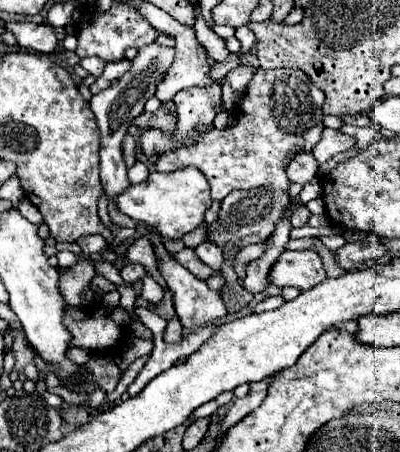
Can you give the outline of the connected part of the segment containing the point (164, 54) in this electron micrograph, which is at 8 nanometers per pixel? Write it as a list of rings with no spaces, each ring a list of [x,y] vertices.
[[[156,42],[144,46],[138,50],[136,58],[132,60],[130,70],[116,80],[114,86],[102,90],[100,94],[92,96],[90,108],[96,116],[96,124],[100,130],[100,178],[102,186],[108,198],[116,198],[124,188],[130,186],[128,176],[126,176],[126,166],[122,158],[122,142],[126,136],[128,126],[134,122],[144,112],[144,102],[156,94],[156,84],[160,84],[166,78],[166,72],[170,70],[170,64],[174,62],[176,48],[172,46],[160,46]]]

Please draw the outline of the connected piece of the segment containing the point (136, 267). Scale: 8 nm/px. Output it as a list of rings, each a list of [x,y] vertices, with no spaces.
[[[126,264],[120,270],[120,276],[124,278],[124,282],[138,282],[142,276],[146,276],[146,270],[142,264]]]

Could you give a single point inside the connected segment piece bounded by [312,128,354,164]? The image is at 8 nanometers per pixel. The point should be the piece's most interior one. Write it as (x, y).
(333, 142)

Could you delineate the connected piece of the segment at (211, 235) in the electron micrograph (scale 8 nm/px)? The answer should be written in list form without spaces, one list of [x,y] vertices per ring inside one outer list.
[[[266,188],[230,192],[222,200],[218,220],[214,224],[206,224],[206,242],[212,242],[222,250],[244,248],[248,244],[262,242],[274,232],[274,222],[280,218],[282,208],[286,204],[288,204],[286,192],[276,192],[276,190],[266,190]]]

